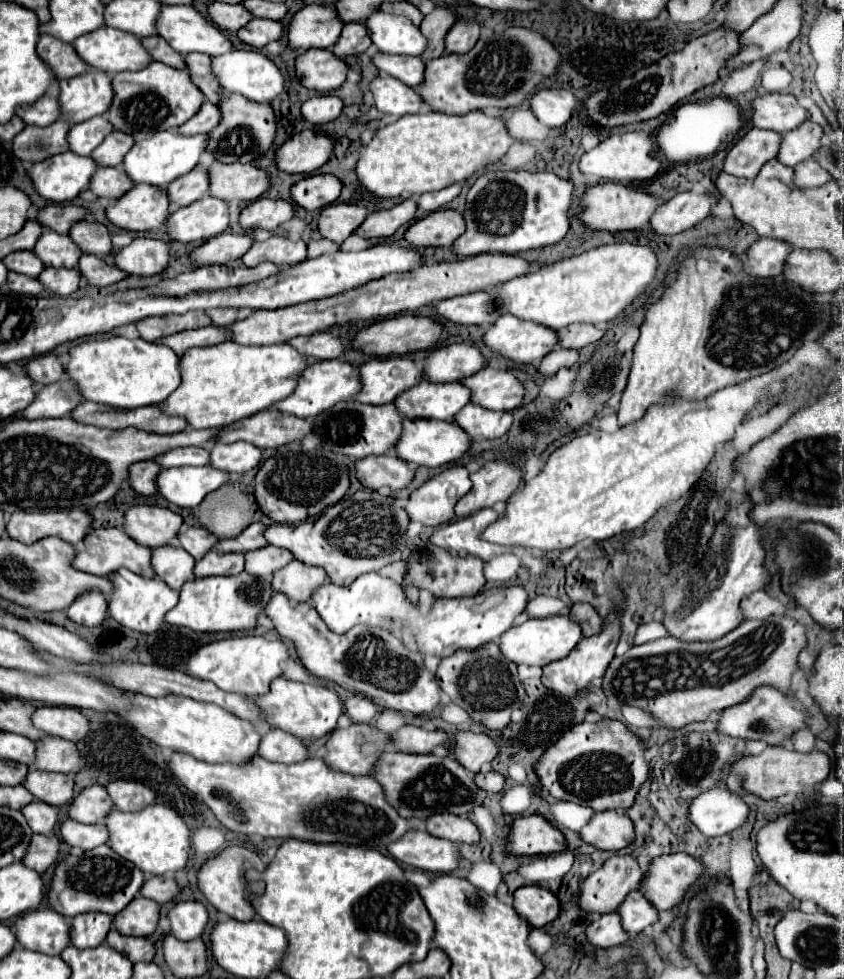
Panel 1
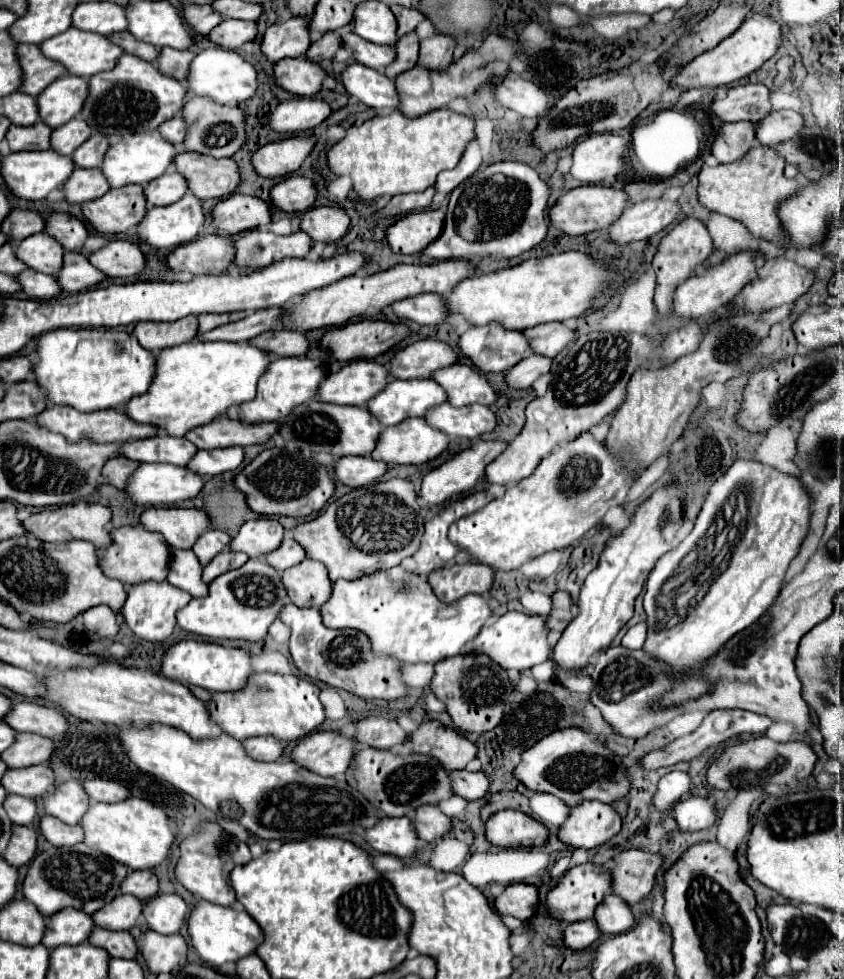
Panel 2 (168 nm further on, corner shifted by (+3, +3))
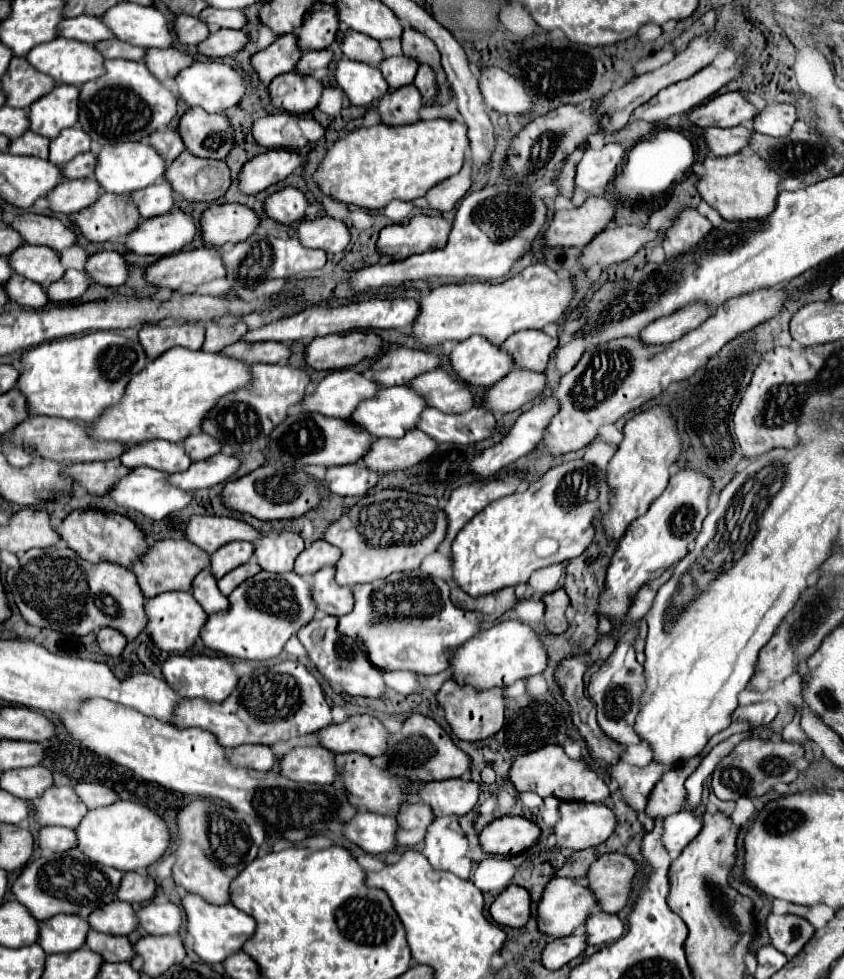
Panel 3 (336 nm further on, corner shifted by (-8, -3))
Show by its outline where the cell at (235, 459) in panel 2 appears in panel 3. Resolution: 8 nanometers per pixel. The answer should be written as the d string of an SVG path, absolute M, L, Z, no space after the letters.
M215 454L213 458L193 462L193 466L189 466L189 470L185 472L171 474L169 482L173 482L181 490L195 492L229 480L239 470L239 466L241 466L239 458L227 454Z

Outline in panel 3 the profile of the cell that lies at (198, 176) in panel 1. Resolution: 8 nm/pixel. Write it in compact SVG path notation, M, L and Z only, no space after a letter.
M169 182L147 186L145 190L137 190L137 194L131 194L131 196L143 218L161 216L161 214L169 212L177 202L175 192Z

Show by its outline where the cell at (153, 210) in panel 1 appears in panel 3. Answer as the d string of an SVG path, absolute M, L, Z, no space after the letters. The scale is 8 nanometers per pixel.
M105 192L93 206L77 212L71 220L91 242L125 240L139 226L139 210L127 196Z

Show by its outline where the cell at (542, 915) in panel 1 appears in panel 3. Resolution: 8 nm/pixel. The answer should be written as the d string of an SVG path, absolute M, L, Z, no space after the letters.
M509 886L489 908L491 918L499 926L523 928L531 916L531 894L521 886Z

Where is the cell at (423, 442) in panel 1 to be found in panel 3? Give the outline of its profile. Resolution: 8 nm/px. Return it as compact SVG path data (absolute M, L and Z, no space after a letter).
M419 428L409 430L403 438L377 438L373 446L369 448L369 454L363 458L363 464L369 470L375 470L379 474L387 474L393 470L407 470L429 456L433 456L437 450L437 442L421 432Z

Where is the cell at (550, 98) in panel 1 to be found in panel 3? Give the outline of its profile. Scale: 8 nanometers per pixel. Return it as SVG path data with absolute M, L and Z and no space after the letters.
M485 68L479 76L481 94L485 104L501 114L529 114L533 108L533 98L525 90L523 82L509 76L501 68Z

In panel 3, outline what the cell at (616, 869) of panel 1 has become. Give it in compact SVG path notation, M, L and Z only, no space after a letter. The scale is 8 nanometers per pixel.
M553 878L547 888L545 894L537 906L537 914L539 914L539 930L557 938L557 936L571 936L577 928L585 928L587 916L589 912L597 906L597 896L593 894L593 890L587 884L577 882L575 878Z

